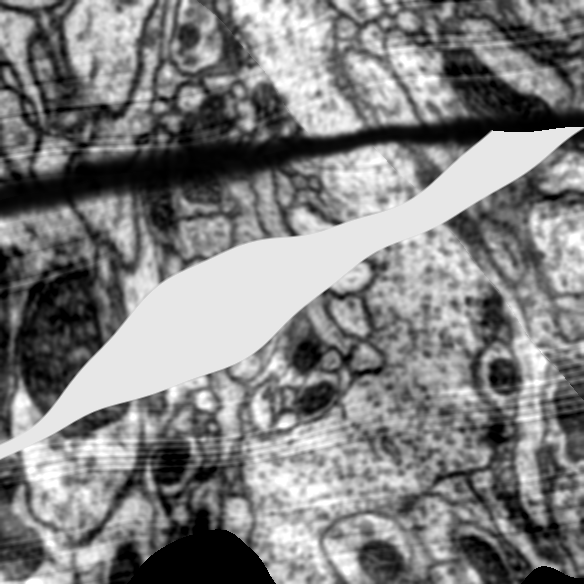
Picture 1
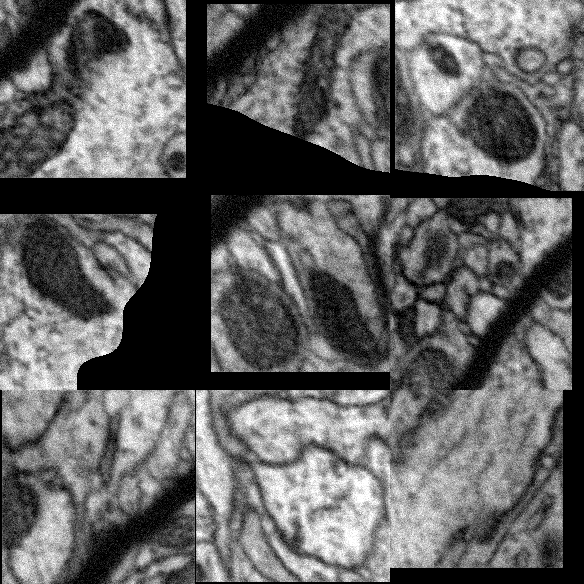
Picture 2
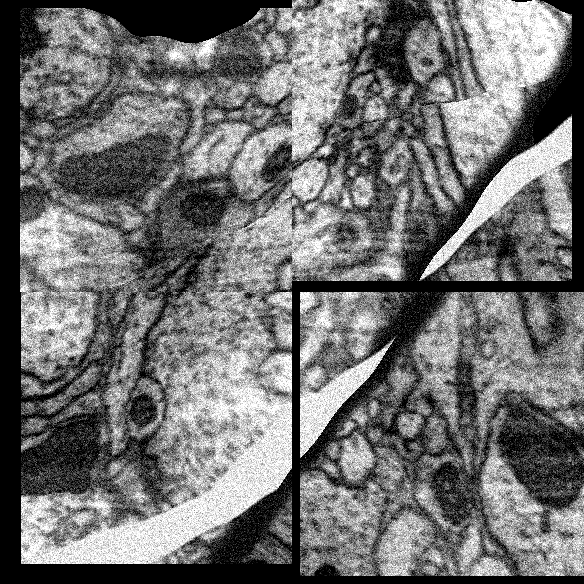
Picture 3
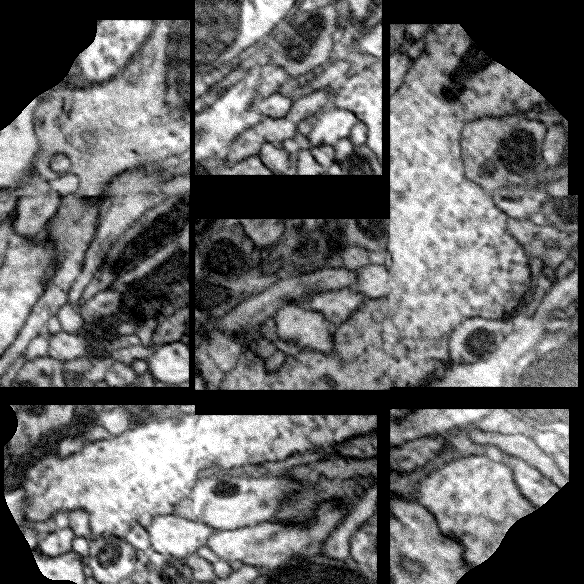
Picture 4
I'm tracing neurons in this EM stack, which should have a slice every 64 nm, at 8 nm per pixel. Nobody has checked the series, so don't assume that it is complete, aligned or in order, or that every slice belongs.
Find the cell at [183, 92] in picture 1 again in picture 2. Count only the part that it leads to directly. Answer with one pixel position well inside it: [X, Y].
[423, 209]

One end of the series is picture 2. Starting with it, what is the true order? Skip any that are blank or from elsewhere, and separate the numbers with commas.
2, 3, 4, 1

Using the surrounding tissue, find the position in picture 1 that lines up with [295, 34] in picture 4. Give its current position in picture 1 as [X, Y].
[165, 452]

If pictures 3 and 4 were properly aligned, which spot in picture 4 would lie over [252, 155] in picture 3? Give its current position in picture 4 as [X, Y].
[226, 517]

